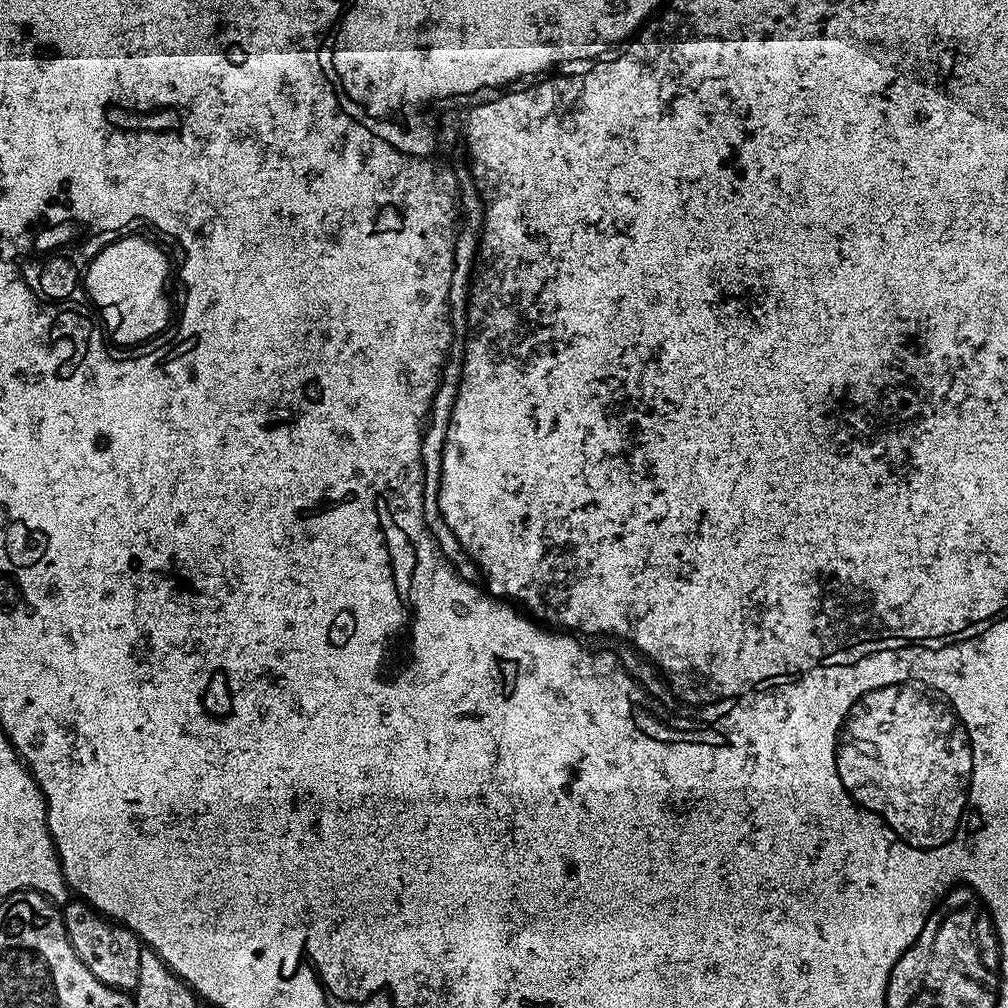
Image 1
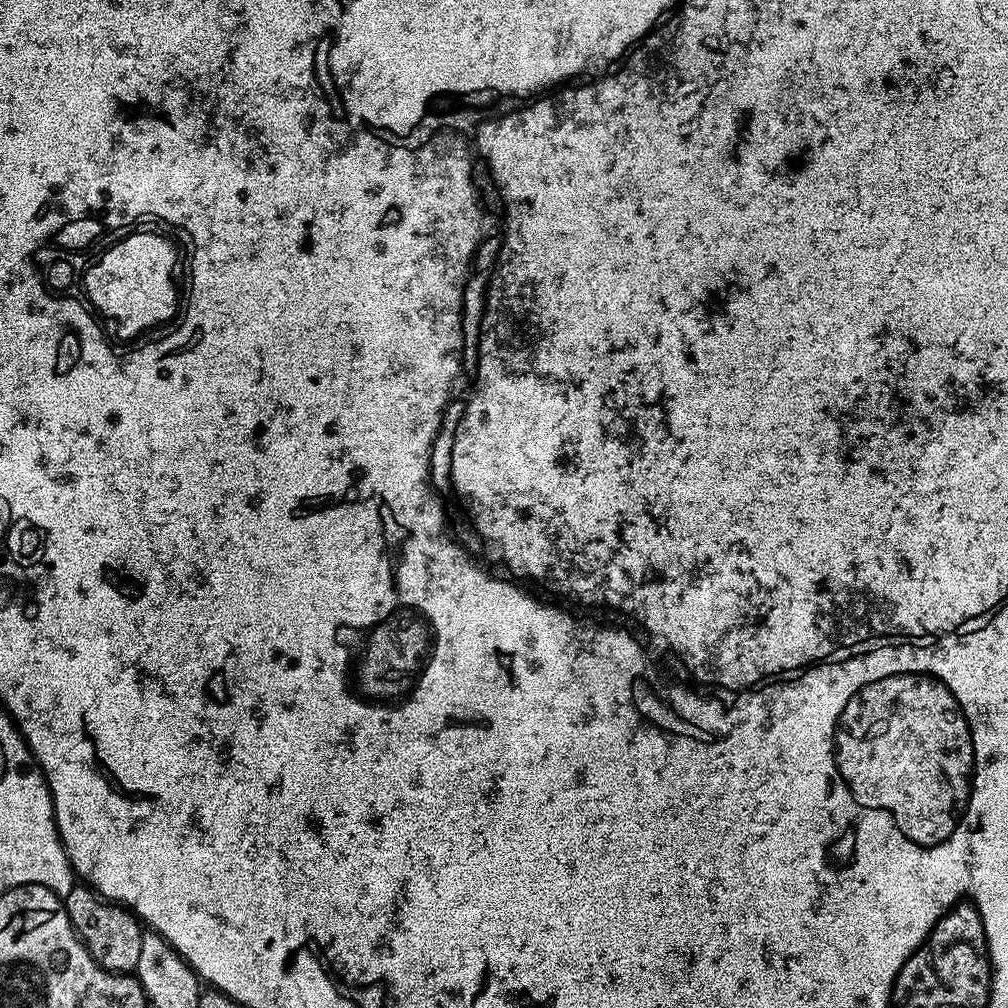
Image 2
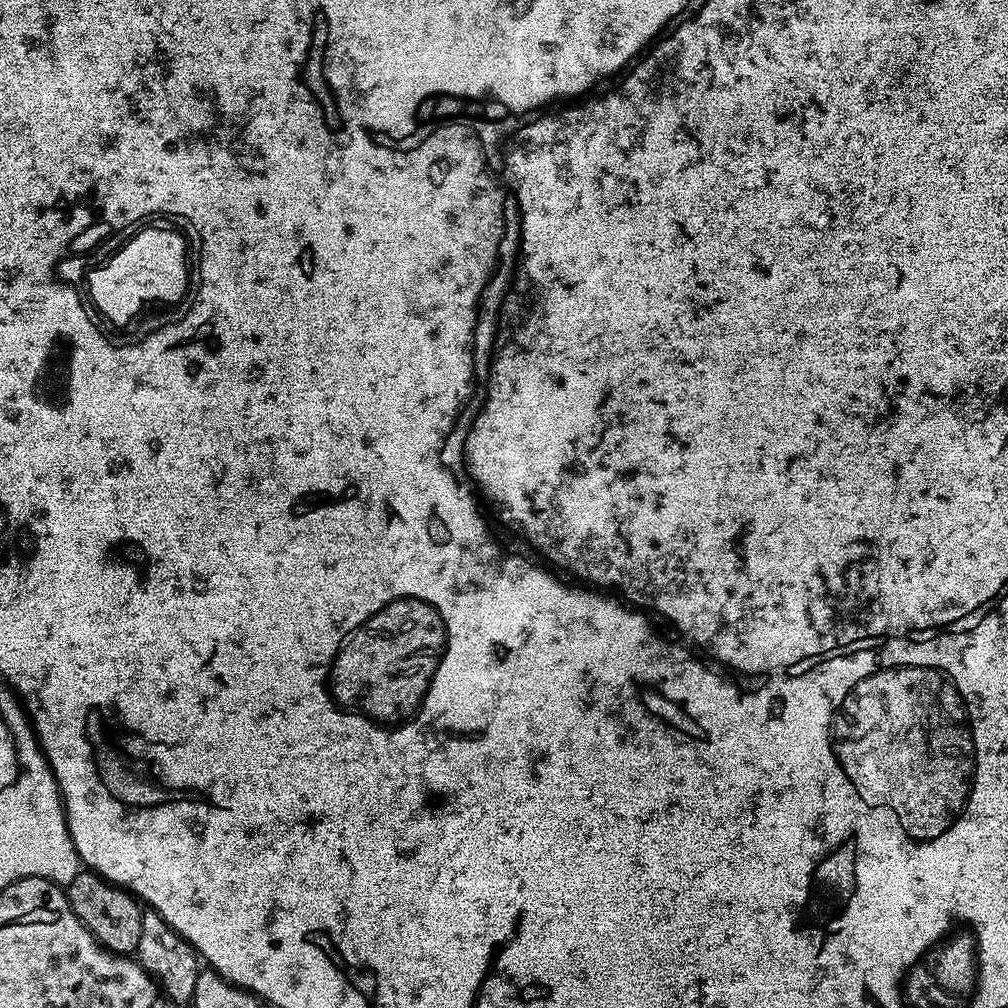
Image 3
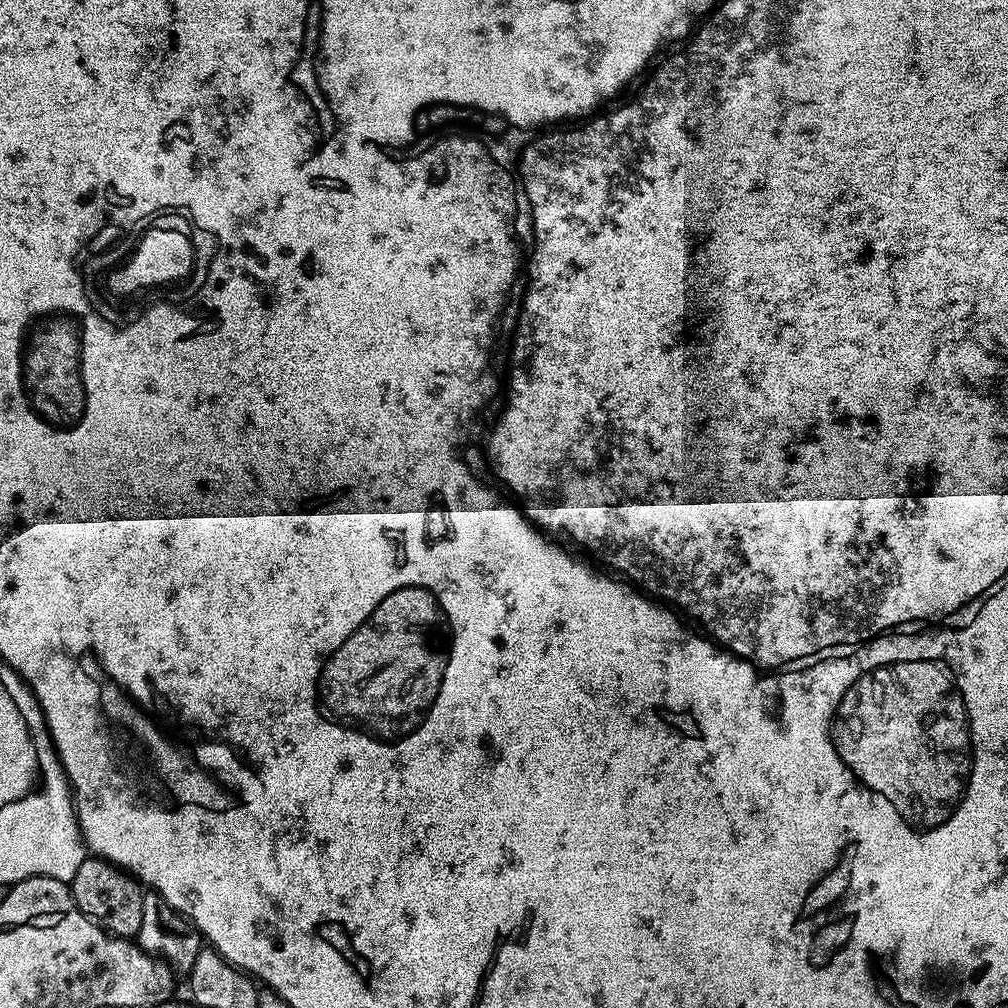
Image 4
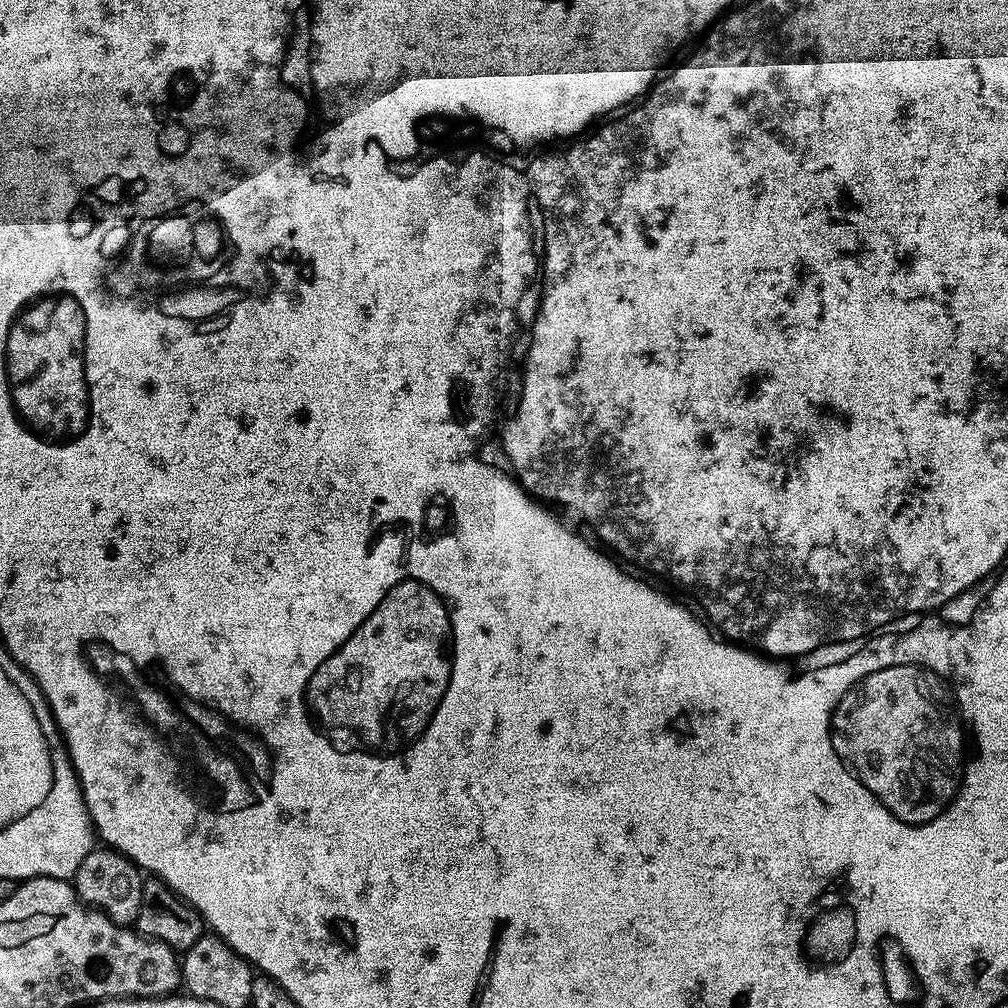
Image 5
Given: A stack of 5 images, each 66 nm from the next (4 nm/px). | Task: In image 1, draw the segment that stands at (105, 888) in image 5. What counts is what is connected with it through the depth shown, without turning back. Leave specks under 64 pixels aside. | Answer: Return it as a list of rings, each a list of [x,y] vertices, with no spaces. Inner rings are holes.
[[[79,898],[69,899],[68,903],[63,905],[62,915],[66,934],[86,970],[111,988],[119,988],[120,991],[131,993],[138,986],[138,973],[142,963],[142,950],[145,945],[140,937],[134,934],[124,924],[118,924],[108,916],[103,916],[96,908],[90,907],[85,900]]]

